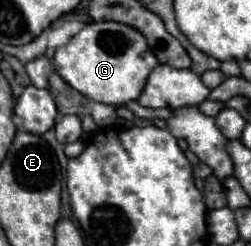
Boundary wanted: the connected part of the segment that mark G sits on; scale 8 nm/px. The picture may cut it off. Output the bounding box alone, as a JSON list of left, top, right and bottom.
[54,21,160,107]

